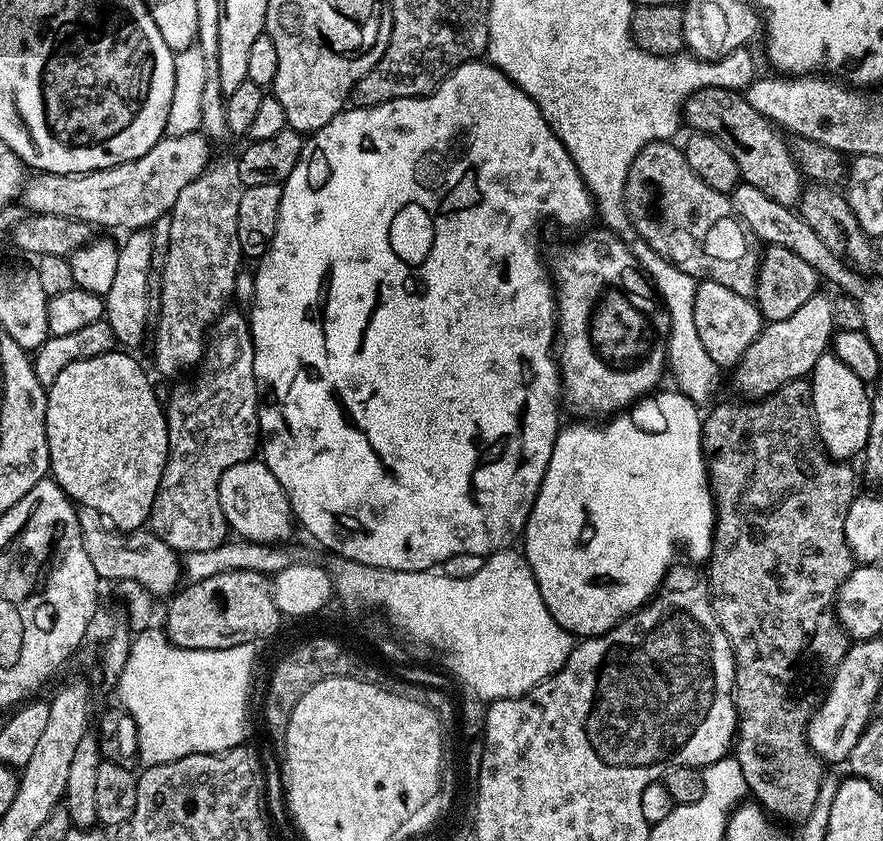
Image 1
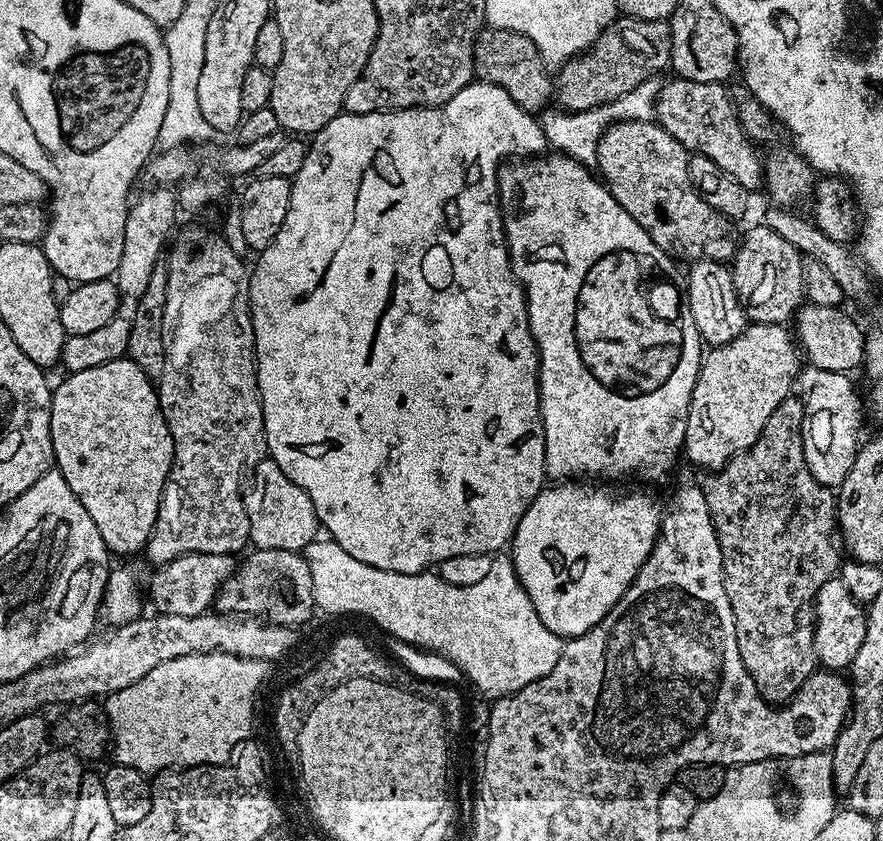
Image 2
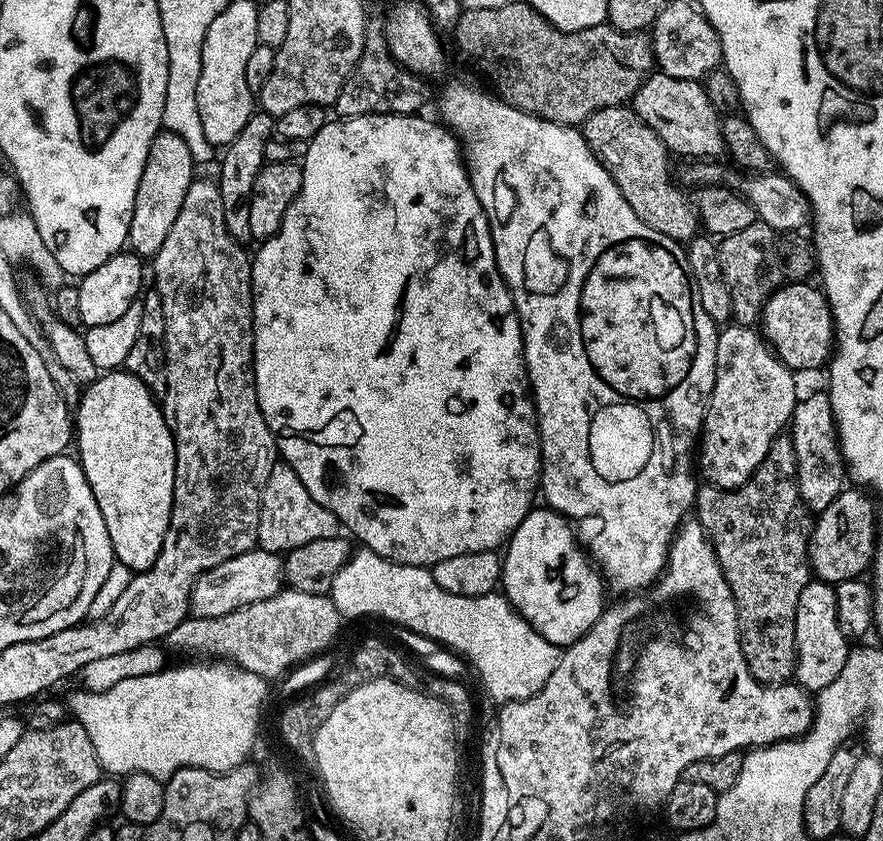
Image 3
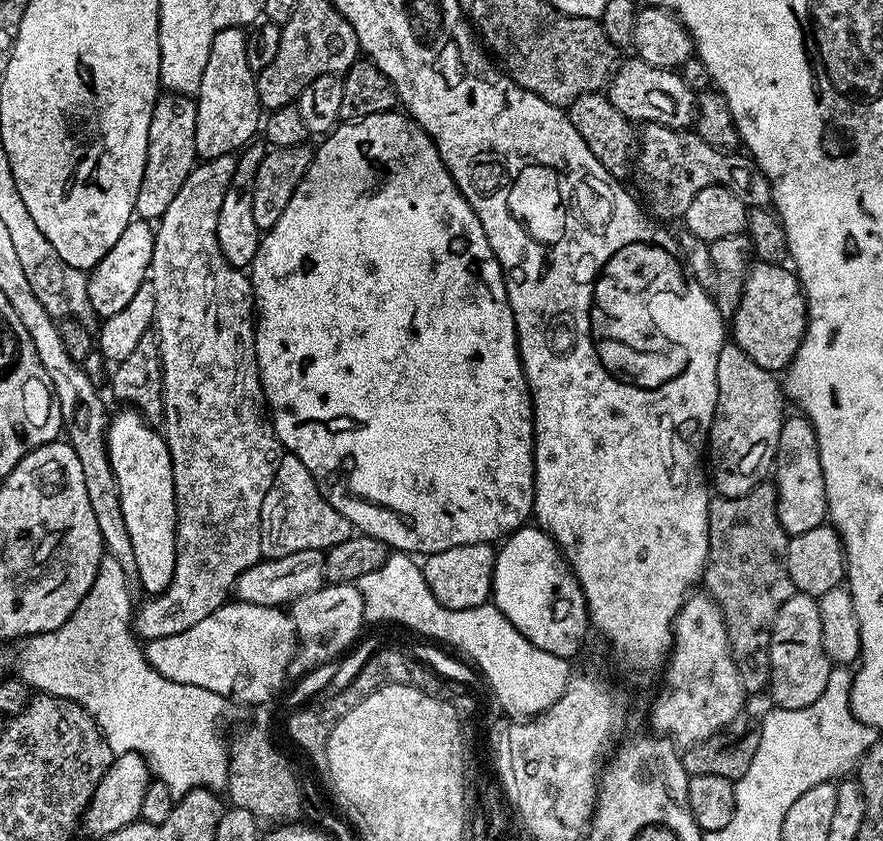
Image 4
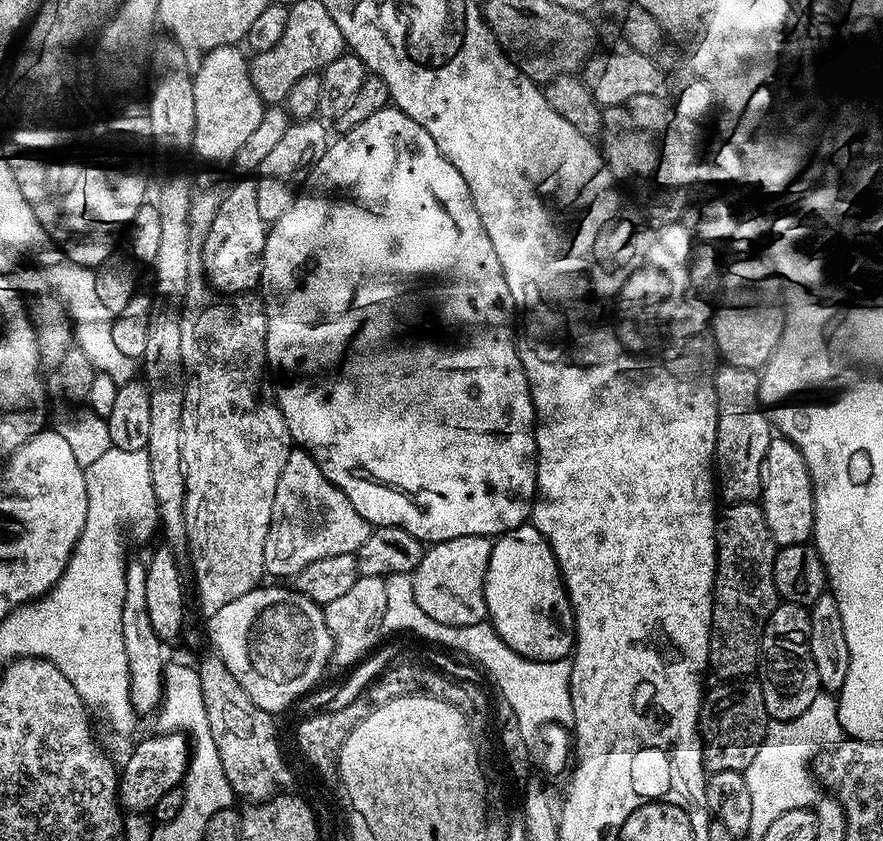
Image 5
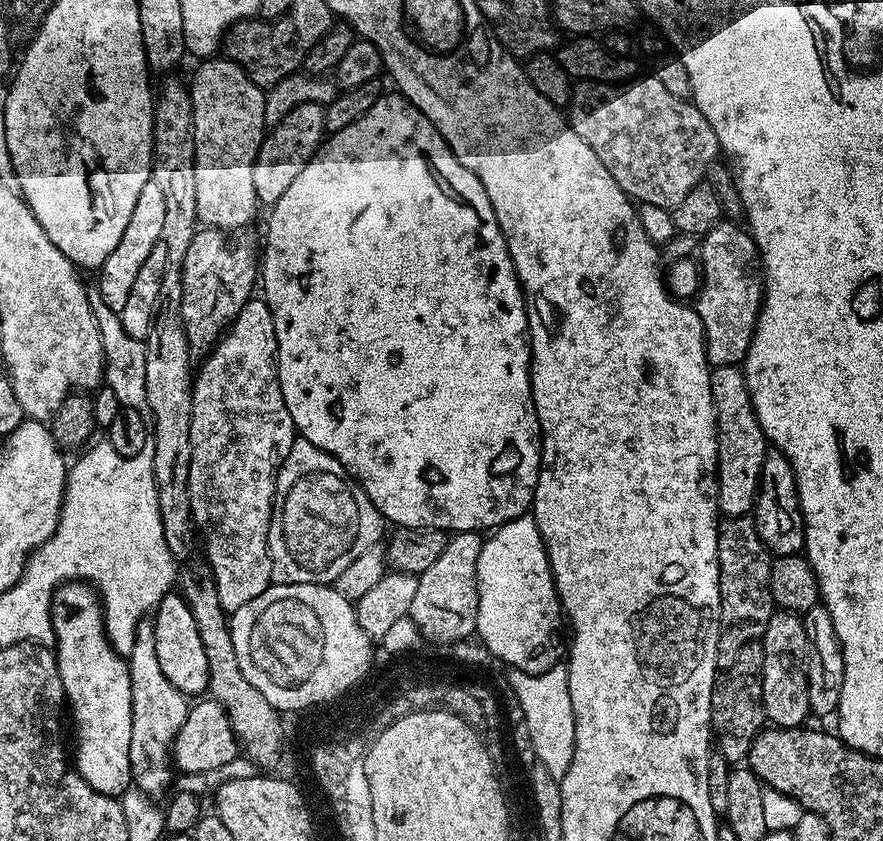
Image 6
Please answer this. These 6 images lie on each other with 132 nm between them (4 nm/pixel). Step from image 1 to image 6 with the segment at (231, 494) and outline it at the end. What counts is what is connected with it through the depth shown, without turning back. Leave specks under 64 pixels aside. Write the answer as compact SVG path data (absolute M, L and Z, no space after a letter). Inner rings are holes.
M303 438L292 443L290 454L286 454L280 463L280 473L276 475L276 497L272 500L268 553L272 559L273 584L331 585L342 574L342 570L354 562L354 558L366 554L366 550L381 543L385 535L384 528L386 529L384 517L374 502L370 502L359 480L344 469L338 458Z

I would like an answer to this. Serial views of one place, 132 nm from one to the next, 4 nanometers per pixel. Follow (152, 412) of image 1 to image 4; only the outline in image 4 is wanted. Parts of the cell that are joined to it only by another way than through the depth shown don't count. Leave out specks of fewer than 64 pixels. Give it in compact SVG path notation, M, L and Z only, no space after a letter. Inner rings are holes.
M124 410L111 417L108 421L108 457L110 458L110 466L114 470L114 478L118 482L118 498L122 502L122 519L126 522L126 531L130 534L130 546L134 549L134 566L138 566L138 574L135 579L142 587L145 588L145 593L155 594L164 592L166 586L170 586L170 582L174 578L174 566L176 565L176 491L174 490L174 470L172 469L172 455L168 449L168 444L165 442L163 435L151 423L148 422L136 410Z

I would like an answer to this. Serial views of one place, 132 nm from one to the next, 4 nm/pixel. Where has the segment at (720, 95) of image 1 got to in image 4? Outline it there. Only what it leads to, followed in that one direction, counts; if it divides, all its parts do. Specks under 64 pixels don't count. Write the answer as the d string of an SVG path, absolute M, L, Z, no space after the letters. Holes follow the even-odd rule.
M639 58L631 59L617 67L606 85L606 95L614 110L641 125L661 124L667 128L691 129L696 118L697 93L682 82L679 71L659 68Z

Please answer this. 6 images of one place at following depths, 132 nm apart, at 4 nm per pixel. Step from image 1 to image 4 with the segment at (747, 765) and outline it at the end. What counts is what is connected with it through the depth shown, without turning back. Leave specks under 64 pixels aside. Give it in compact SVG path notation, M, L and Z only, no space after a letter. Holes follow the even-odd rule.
M765 482L754 486L750 494L742 494L738 498L713 495L708 502L708 562L704 565L702 584L705 584L707 595L722 610L722 618L726 622L726 634L730 654L734 658L734 666L738 670L738 678L742 682L745 693L763 693L768 687L770 678L770 658L768 647L772 637L772 627L778 618L778 610L782 610L782 602L790 598L794 591L790 582L790 574L784 565L786 550L790 537L782 530L782 522L778 522L778 498L775 483Z

